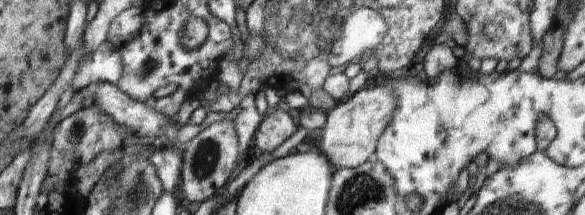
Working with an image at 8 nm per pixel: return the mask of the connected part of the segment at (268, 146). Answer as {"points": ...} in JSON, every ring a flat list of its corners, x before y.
{"points":[[277,108,264,115,253,138,258,150,265,153,277,149,296,132,297,126,290,114]]}

